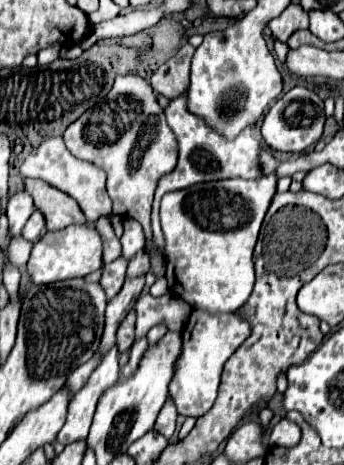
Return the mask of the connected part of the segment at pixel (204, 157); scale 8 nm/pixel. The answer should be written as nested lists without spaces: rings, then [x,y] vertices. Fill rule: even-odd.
[[[183,92],[177,98],[169,100],[169,104],[165,108],[167,124],[169,124],[169,128],[173,130],[173,134],[177,138],[179,162],[177,162],[173,172],[169,172],[169,174],[165,174],[161,178],[161,182],[157,184],[157,190],[155,190],[155,200],[153,200],[151,228],[153,228],[155,242],[157,242],[157,247],[163,257],[165,256],[164,236],[163,232],[161,232],[161,226],[159,226],[159,202],[161,202],[165,192],[189,188],[189,186],[199,184],[199,182],[215,182],[215,180],[237,178],[237,176],[241,176],[241,178],[261,178],[263,176],[263,168],[259,164],[261,140],[255,134],[253,126],[247,126],[233,140],[221,138],[221,134],[217,134],[217,130],[213,130],[211,126],[205,126],[205,122],[201,122],[201,118],[197,118],[195,114],[189,114],[189,108],[185,106],[185,98],[187,98],[187,92]]]

